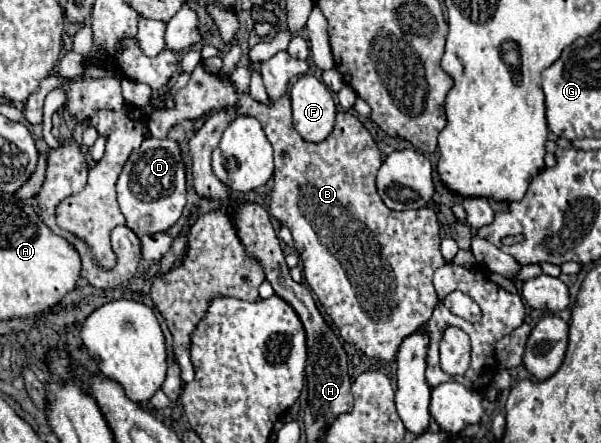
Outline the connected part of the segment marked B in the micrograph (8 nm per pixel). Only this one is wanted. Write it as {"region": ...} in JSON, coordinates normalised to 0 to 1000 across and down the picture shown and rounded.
{"region":[[[328,144],[324,163],[318,163],[314,190],[295,208],[291,244],[251,257],[248,293],[258,312],[275,312],[278,298],[301,271],[328,271],[344,248],[391,239],[401,257],[428,266],[458,339],[458,393],[448,476],[468,506],[481,510],[491,542],[488,555],[498,569],[514,650],[531,673],[537,700],[561,736],[574,772],[587,777],[614,808],[647,817],[657,808],[671,763],[697,745],[727,691],[727,664],[717,632],[720,614],[740,596],[740,582],[730,560],[734,537],[727,488],[710,465],[697,474],[651,479],[637,460],[624,424],[624,393],[634,375],[634,339],[591,257],[561,253],[561,275],[551,307],[544,307],[544,316],[531,325],[521,325],[504,316],[498,298],[491,298],[481,235],[481,217],[468,217],[454,226],[454,239],[438,239],[414,212],[394,212],[391,194],[381,181],[341,163],[341,153]]]}

